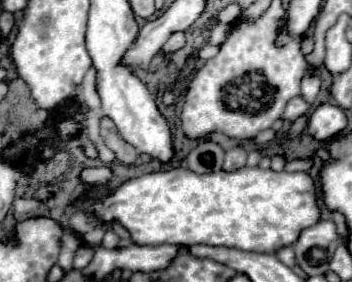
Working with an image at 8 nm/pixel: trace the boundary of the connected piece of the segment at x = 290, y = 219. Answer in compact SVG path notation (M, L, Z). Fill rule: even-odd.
M173 167L169 171L147 173L129 181L123 181L113 191L105 191L101 199L95 199L87 205L87 213L93 213L99 221L99 227L83 235L83 245L89 249L99 249L103 243L103 235L113 223L121 223L131 235L135 245L225 245L243 251L257 251L257 253L275 253L275 249L283 245L293 245L301 233L301 229L311 227L319 221L319 207L315 197L313 179L299 171L273 171L273 169L259 169L259 167L243 167L233 173L219 171L219 173L191 173L183 167Z

